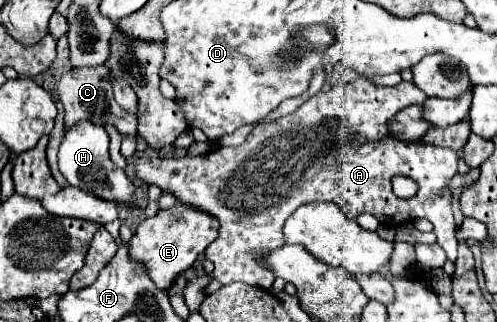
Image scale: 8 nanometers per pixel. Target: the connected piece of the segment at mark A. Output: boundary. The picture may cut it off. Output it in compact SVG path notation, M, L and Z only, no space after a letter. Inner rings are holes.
M359 76L345 86L335 86L327 92L317 92L289 116L283 116L269 124L257 124L241 146L223 146L213 150L213 154L203 154L197 158L183 156L175 160L141 156L137 158L135 176L147 184L157 184L161 190L173 192L177 200L189 206L203 208L221 222L219 238L205 250L205 256L215 264L215 270L209 276L223 286L233 282L247 282L269 290L273 286L275 276L255 262L255 252L269 252L273 248L283 246L283 222L291 212L295 212L301 204L307 202L335 202L347 218L371 214L383 226L401 226L409 220L427 218L433 224L433 232L437 234L437 244L447 252L447 258L455 262L457 226L451 210L453 194L449 182L457 174L457 154L453 152L453 148L447 146L425 144L421 140L405 142L389 132L389 120L399 110L411 104L423 104L427 98L429 96L425 96L425 92L421 92L413 82L399 82L397 86L379 88L373 86L367 78ZM395 174L409 176L419 184L419 190L413 198L403 200L393 194L389 184Z

